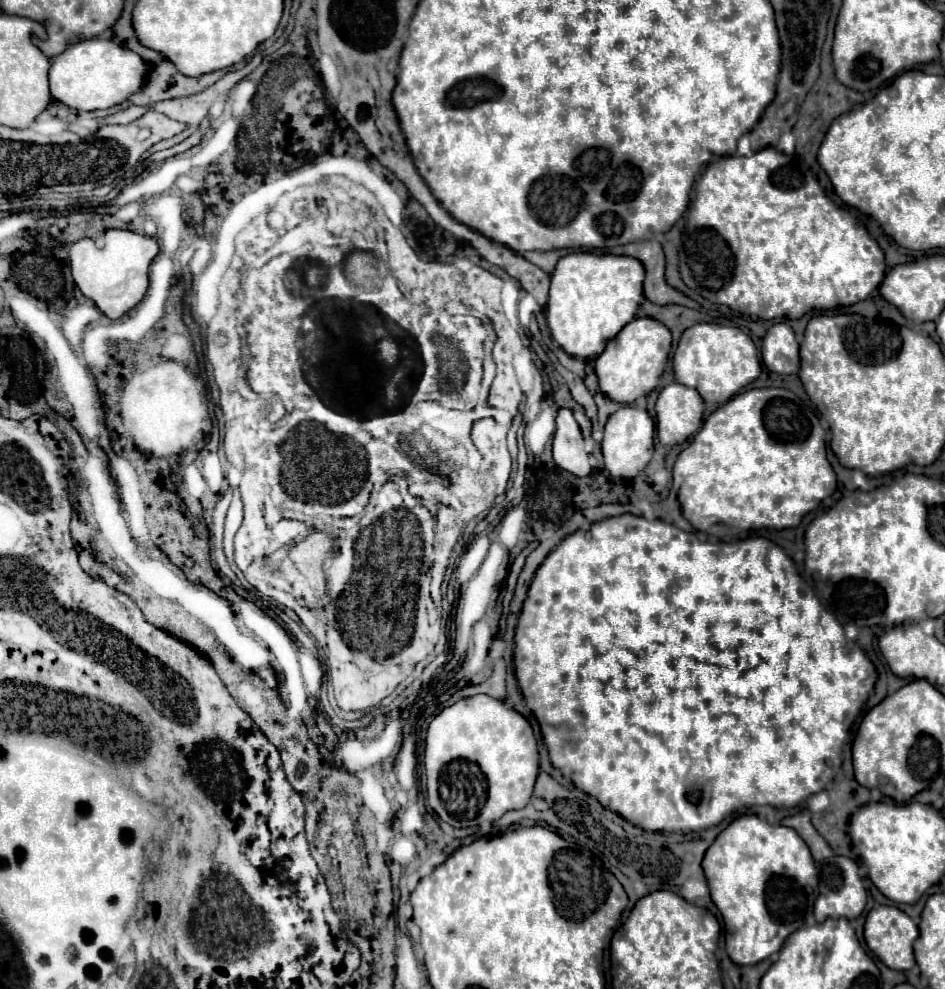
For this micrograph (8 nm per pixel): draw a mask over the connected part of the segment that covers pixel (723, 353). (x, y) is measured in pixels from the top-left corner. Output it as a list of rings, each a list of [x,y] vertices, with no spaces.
[[[694,324],[684,330],[680,344],[674,352],[674,374],[676,380],[684,386],[698,390],[704,402],[726,404],[742,388],[752,384],[762,372],[758,350],[748,334],[736,326],[718,326],[718,324]]]

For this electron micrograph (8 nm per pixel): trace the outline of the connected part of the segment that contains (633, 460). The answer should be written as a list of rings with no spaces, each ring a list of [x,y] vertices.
[[[624,406],[624,408],[616,410],[606,422],[604,440],[600,444],[606,470],[614,478],[634,478],[634,476],[638,476],[648,466],[648,462],[652,458],[655,432],[655,421],[644,408]]]

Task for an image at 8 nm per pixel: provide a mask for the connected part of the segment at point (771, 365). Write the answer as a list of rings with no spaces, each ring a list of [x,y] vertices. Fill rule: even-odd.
[[[780,322],[768,330],[762,340],[762,360],[768,370],[778,374],[796,374],[800,370],[798,342],[788,324]]]

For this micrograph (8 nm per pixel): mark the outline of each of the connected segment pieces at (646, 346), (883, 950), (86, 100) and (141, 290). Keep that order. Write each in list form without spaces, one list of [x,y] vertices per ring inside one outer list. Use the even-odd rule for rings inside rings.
[[[634,318],[620,330],[606,350],[596,360],[596,376],[600,380],[600,390],[614,402],[634,404],[636,400],[648,396],[660,382],[668,354],[672,346],[670,330],[654,318]]]
[[[878,906],[868,912],[866,924],[864,924],[864,940],[868,948],[874,952],[874,956],[884,962],[892,970],[910,970],[916,960],[914,960],[914,940],[918,938],[918,926],[910,916],[906,916],[902,910],[896,906]]]
[[[86,38],[54,56],[48,78],[54,100],[76,110],[106,110],[136,94],[136,90],[144,86],[146,74],[148,64],[120,42],[106,38]]]
[[[106,230],[100,238],[84,238],[70,246],[70,268],[80,292],[90,298],[104,316],[118,320],[144,298],[148,290],[148,270],[158,252],[158,242],[150,236],[128,230]]]

